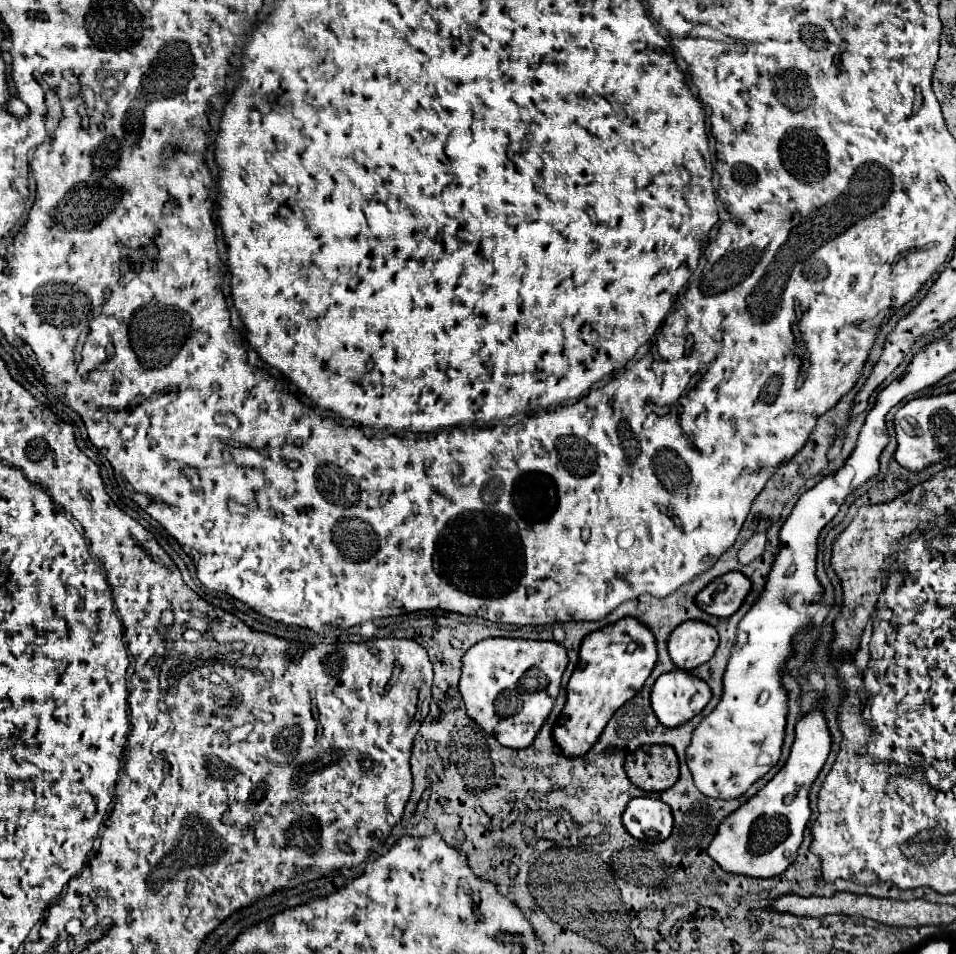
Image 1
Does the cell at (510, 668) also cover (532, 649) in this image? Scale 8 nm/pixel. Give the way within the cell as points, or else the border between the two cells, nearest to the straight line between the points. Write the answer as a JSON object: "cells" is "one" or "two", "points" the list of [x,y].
{"cells":"one","points":[[518,661]]}

